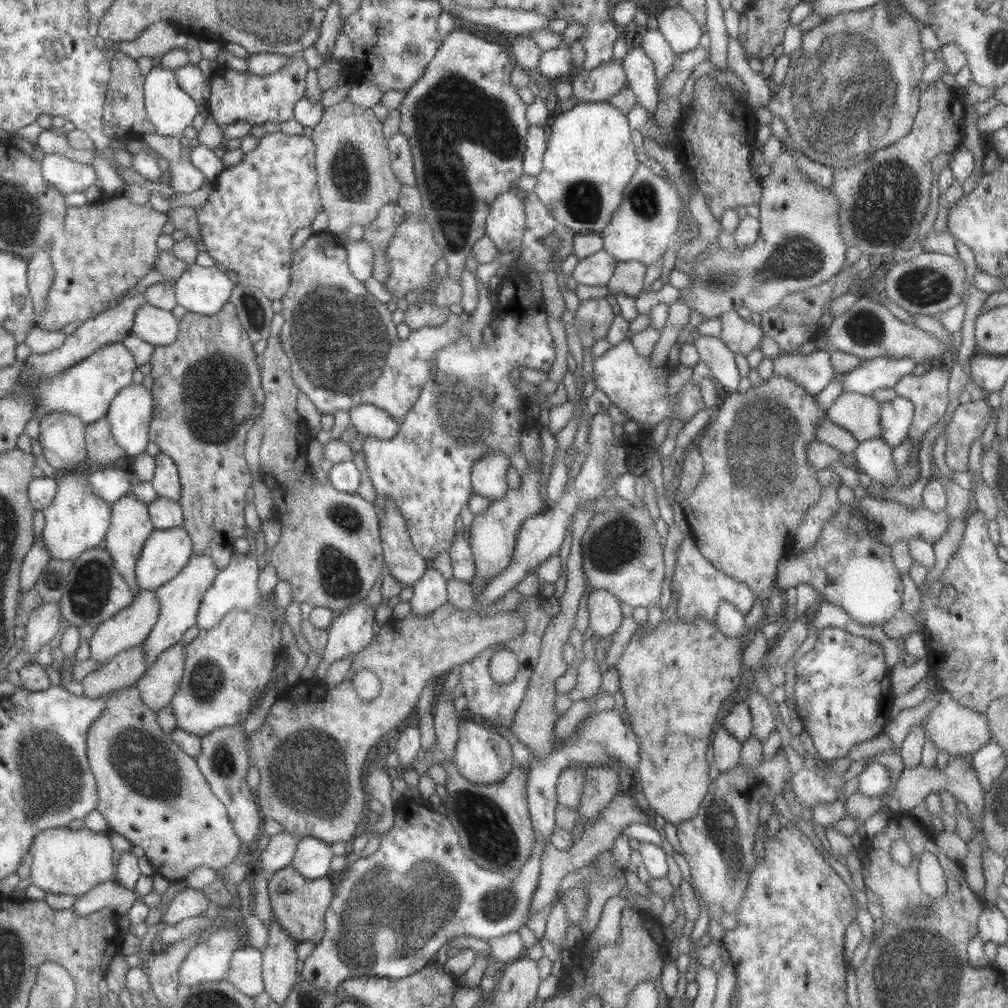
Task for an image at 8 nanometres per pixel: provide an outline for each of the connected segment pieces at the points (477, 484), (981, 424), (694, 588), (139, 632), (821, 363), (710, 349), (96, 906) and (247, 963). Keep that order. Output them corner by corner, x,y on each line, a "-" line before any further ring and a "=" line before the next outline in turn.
490,453
473,465
472,486
475,494
494,500
506,496
509,490
508,468
511,462
504,453
=
979,399
960,404
945,430
947,446
945,462
953,472
966,472
969,468
969,453
974,441
982,437
982,433
990,422
993,408
=
684,538
675,553
676,570
670,587
678,593
677,616
680,620
703,618
713,621
717,616
720,603
724,601
732,604
744,615
756,607
754,592
744,584
721,573
709,560
706,560
693,538
=
141,590
137,594
137,600
132,606
120,611
114,618
107,620
90,640
92,659
99,662
109,663
117,654
130,650
130,647
144,645
148,637
152,634
153,628
156,628
162,607
160,598
156,591
=
818,350
807,355
786,353
772,360
774,375
787,376
813,395
824,390
835,378
828,350
=
699,335
692,343
698,351
699,360
710,367
712,379
722,384
729,393
736,393
742,376
739,374
735,354
724,344
724,341
713,336
=
115,880
103,882
86,895
80,897
74,910
83,917
111,908
118,916
127,915
140,900
135,890
121,885
=
247,945
234,956
233,971
227,980
247,996
256,999
266,990
263,976
264,953

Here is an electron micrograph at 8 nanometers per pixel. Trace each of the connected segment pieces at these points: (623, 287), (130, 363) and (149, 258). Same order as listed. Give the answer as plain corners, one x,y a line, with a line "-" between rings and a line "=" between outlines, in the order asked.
619,262
607,287
610,288
610,292
636,297
643,291
646,269
647,266
640,262
=
114,343
90,355
88,359
78,363
76,367
61,372
54,379
42,379
37,386
41,393
36,416
43,420
44,417
55,412
67,412
82,418
87,424
94,424
106,419
109,410
113,407
114,399
122,390
132,386
134,372
138,370
137,357
126,346
126,343
=
126,196
99,200
83,207
69,207
65,227
51,247
52,262
57,275
39,327
50,332
58,332
76,320
81,323
88,322
115,307
128,295
128,290
136,288
152,270
156,269
162,254
158,240
164,234
164,226
168,222
169,215
155,210
151,203
136,204

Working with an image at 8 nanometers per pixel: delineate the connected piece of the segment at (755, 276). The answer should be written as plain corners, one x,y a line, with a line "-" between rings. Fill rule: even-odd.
782,141
781,147
781,155
770,165
770,174
760,179
762,194
758,206
761,229
758,240
747,248
737,246
733,254
728,254
716,239
707,247
706,259
690,263
694,272
694,277
691,278
692,287
680,290
680,298
686,301
691,310
700,312
704,320
718,319
721,314
737,311
740,307
761,314
762,311
774,308
782,298
831,280
846,268
848,248
838,231
837,196
833,195
830,188
818,186
805,179
805,174
799,169
795,159
801,152
792,143

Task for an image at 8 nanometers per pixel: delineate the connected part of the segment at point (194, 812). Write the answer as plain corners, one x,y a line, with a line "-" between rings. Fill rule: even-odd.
137,685
124,687
114,691
112,694
107,694
107,699
107,709
90,730
87,744
89,745
90,762
93,766
94,774
97,776
99,795
101,796
99,810
102,811
102,814
105,814
106,820
110,823
113,832
125,837
133,845
142,847
155,870
169,879
170,882
186,879
187,876
192,874
192,871
201,866
215,868
217,871
230,866
239,857
244,845
243,840
236,832
229,808
221,797
216,796
205,773
202,772
198,759
195,756
190,756
190,753
186,752
181,745
174,741
172,735
162,729
161,721
159,720
159,711
150,708
150,705
145,703
141,695
141,689

